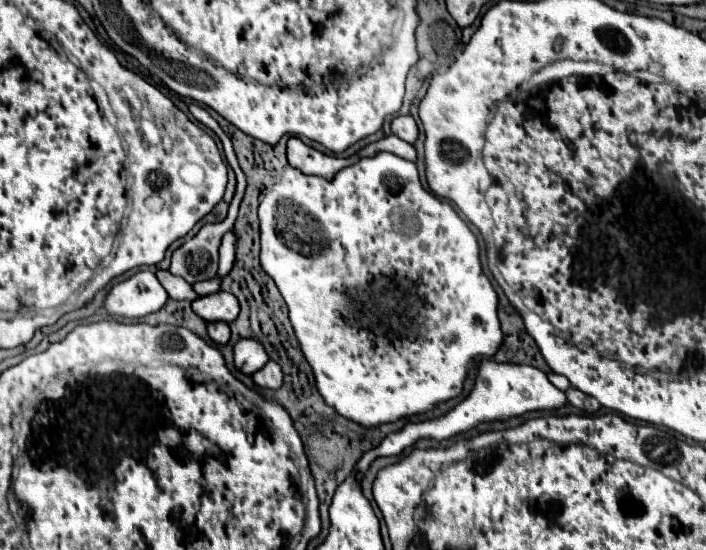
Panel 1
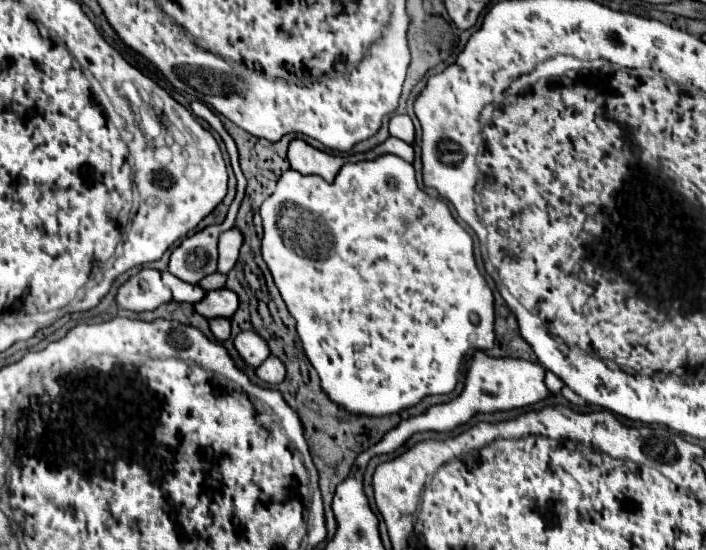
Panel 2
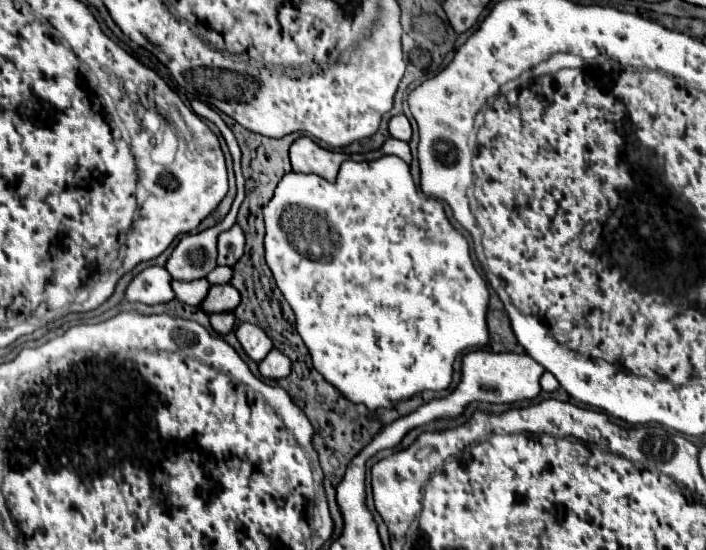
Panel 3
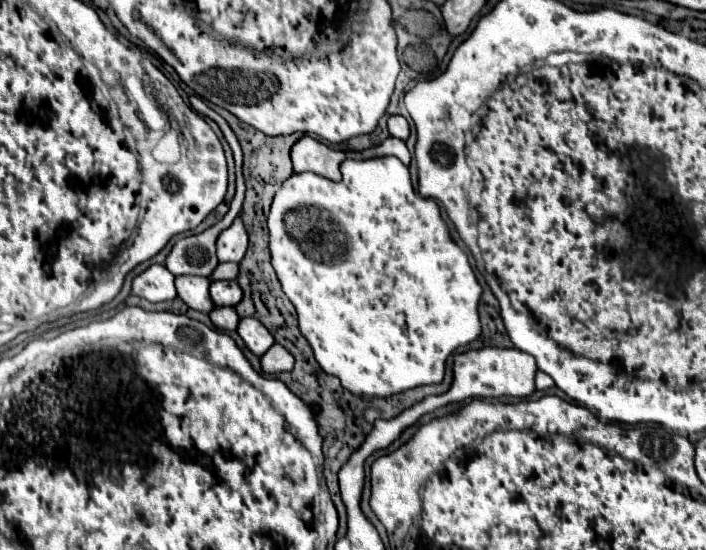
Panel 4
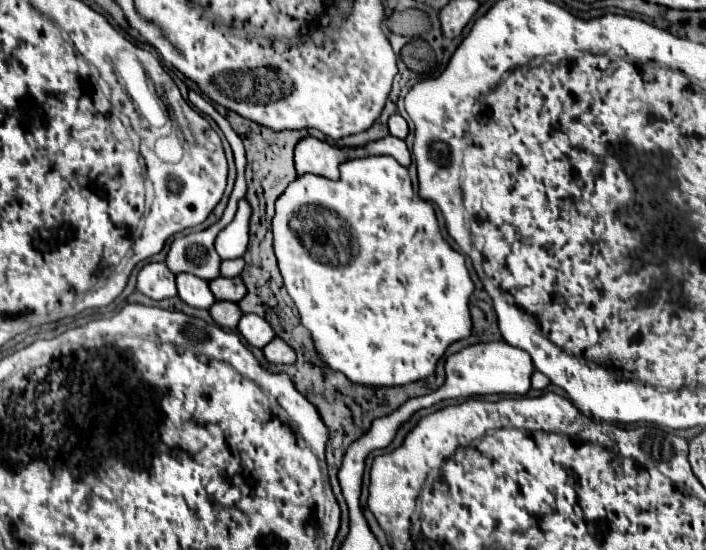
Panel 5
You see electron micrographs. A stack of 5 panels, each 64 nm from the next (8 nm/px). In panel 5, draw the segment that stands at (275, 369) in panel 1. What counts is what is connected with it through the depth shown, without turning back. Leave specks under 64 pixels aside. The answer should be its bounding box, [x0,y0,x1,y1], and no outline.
[264,336,296,364]

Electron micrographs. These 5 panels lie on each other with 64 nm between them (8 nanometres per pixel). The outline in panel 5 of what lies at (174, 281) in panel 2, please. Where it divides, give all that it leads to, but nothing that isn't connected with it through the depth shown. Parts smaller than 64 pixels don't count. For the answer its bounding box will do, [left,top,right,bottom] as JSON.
[176,273,214,308]

